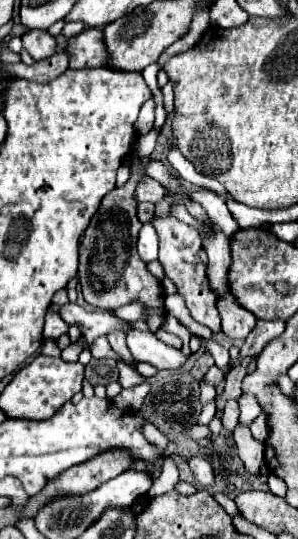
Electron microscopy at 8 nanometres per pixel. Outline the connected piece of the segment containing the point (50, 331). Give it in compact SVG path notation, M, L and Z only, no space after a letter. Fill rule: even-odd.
M49 308L47 310L47 316L45 316L45 332L43 334L47 338L55 338L57 340L65 332L67 332L67 324L63 324L63 320L59 318L59 314Z

